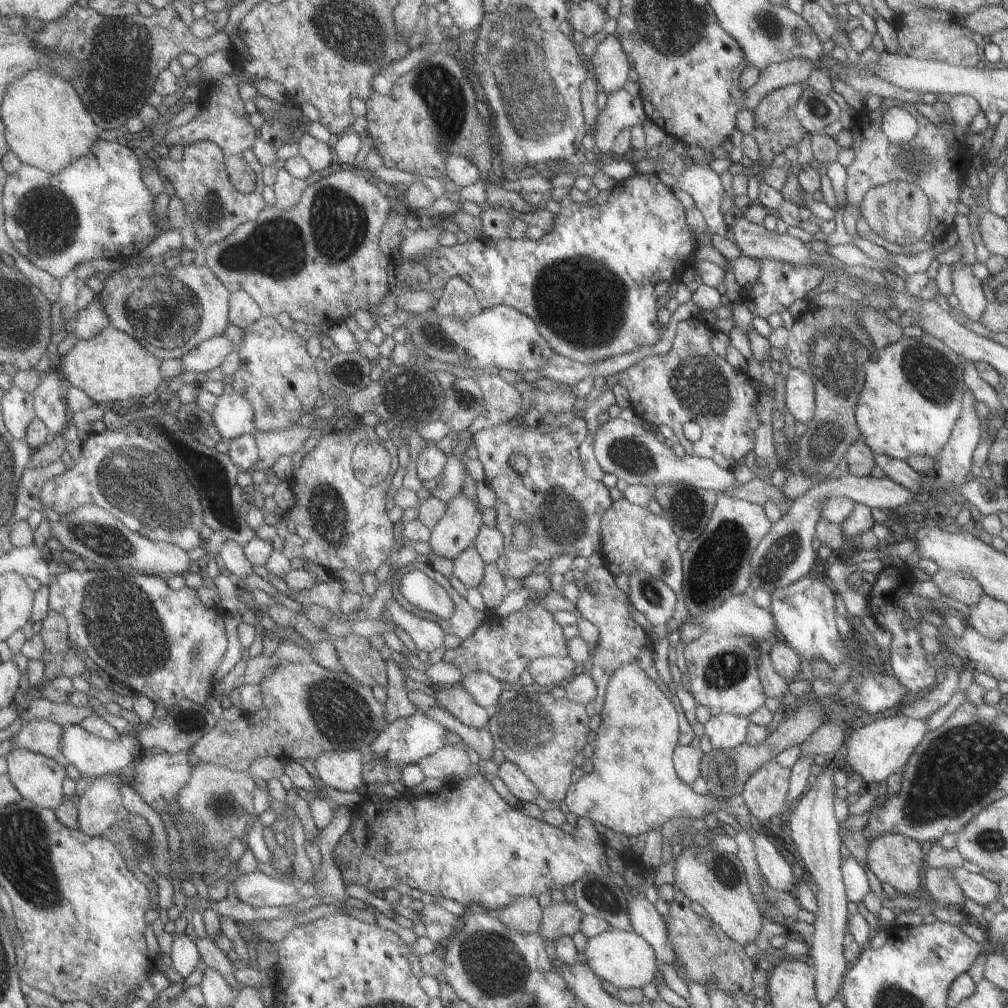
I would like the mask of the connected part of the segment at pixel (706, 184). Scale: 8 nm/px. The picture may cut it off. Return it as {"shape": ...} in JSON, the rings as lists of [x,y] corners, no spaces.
{"shape":[[[694,163],[693,166],[685,165],[685,170],[677,176],[663,170],[655,174],[665,186],[673,190],[681,190],[693,199],[694,208],[699,210],[705,222],[705,228],[711,236],[718,238],[726,234],[724,220],[719,211],[724,190],[720,176],[711,168]]]}

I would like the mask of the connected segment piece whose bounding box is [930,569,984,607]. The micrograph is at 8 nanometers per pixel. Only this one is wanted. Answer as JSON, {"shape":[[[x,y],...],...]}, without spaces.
{"shape":[[[938,569],[930,577],[941,595],[968,607],[979,602],[979,598],[983,597],[984,593],[979,588],[979,584],[973,578],[967,578],[961,573],[953,574],[953,572]]]}

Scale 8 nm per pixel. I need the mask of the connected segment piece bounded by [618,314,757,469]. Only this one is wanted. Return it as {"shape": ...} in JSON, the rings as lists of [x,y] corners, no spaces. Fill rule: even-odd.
{"shape":[[[698,315],[679,320],[671,348],[661,356],[641,358],[618,372],[618,384],[627,391],[629,407],[639,421],[669,427],[685,455],[708,459],[720,468],[730,469],[753,449],[757,393],[744,372],[733,370],[713,352],[709,344],[712,331]],[[685,422],[699,426],[697,441],[690,442],[683,435]]]}

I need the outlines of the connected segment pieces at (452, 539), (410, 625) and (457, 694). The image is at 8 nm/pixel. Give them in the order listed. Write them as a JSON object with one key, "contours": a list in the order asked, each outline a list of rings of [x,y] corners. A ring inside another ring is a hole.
{"contours":[[[[461,490],[457,496],[453,496],[453,498],[449,500],[447,513],[432,529],[433,534],[431,540],[429,540],[433,553],[437,556],[450,559],[451,561],[458,558],[459,554],[465,552],[469,546],[474,545],[475,538],[478,538],[479,532],[484,526],[483,514],[481,514],[483,506],[478,503],[476,496],[467,498],[463,491],[464,490]]],[[[389,598],[384,606],[390,620],[395,622],[399,631],[408,635],[419,651],[431,653],[443,646],[445,632],[437,622],[415,616],[413,612],[400,606],[395,598]]],[[[460,684],[434,692],[433,698],[436,700],[436,706],[449,710],[465,725],[486,728],[492,720],[493,709],[481,706]]]]}

